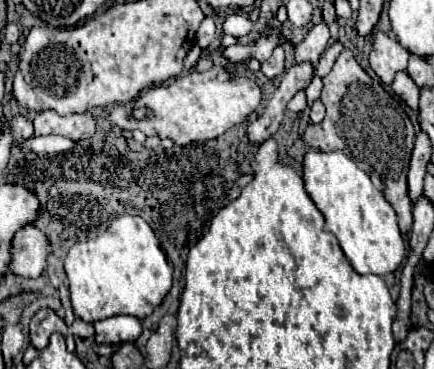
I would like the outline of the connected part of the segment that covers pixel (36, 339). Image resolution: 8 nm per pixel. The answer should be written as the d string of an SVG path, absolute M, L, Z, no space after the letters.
M40 309L30 321L30 341L32 345L42 351L48 345L48 339L56 331L64 331L64 321L52 309Z

